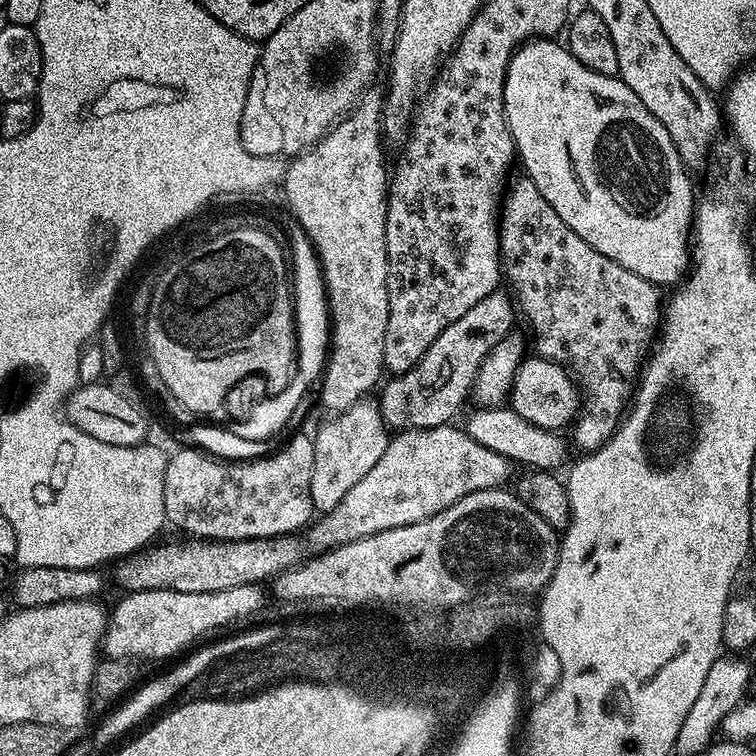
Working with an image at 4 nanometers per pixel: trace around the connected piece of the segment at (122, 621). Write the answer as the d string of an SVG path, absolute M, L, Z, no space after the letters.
M247 584L246 586L233 586L231 590L218 590L210 594L182 594L178 590L142 590L141 592L130 592L121 595L116 609L111 609L108 617L108 628L104 631L102 641L102 652L105 657L114 660L168 660L171 656L179 657L183 648L191 649L197 642L203 641L207 632L215 628L224 628L227 624L236 624L255 612L264 608L265 589L258 584Z

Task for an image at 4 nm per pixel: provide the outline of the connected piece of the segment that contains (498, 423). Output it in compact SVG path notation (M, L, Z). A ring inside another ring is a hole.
M482 406L475 409L467 422L464 422L464 429L468 436L474 438L480 445L487 449L494 450L513 463L524 464L523 467L537 471L555 471L560 467L568 452L567 441L553 429L534 426L526 422L517 412L508 406Z

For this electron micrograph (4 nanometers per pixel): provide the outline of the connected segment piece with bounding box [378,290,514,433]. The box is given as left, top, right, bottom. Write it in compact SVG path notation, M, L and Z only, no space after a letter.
M507 291L490 293L482 298L482 302L478 302L478 306L466 310L458 322L450 322L450 326L446 326L446 330L434 338L430 350L426 350L415 366L393 375L392 381L383 385L384 393L378 396L380 413L389 429L399 433L452 424L456 411L473 391L476 375L486 354L490 354L490 350L494 350L494 346L498 346L498 342L513 331L512 312L514 300Z

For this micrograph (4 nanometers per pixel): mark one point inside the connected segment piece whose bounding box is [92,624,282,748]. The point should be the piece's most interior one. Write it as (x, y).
(133, 710)

